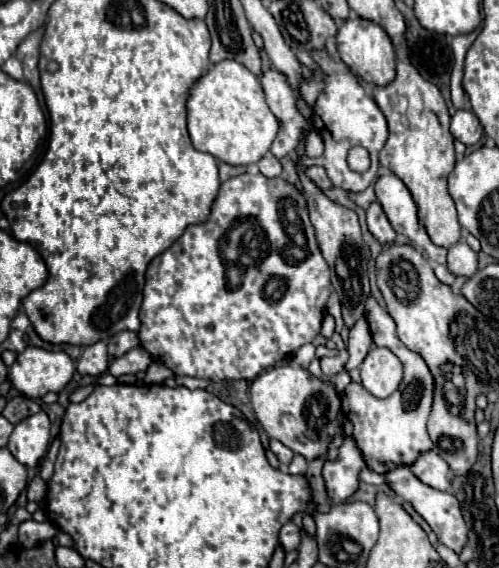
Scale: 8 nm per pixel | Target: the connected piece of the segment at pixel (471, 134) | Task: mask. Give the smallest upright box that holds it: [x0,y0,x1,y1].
[451,109,483,145]

